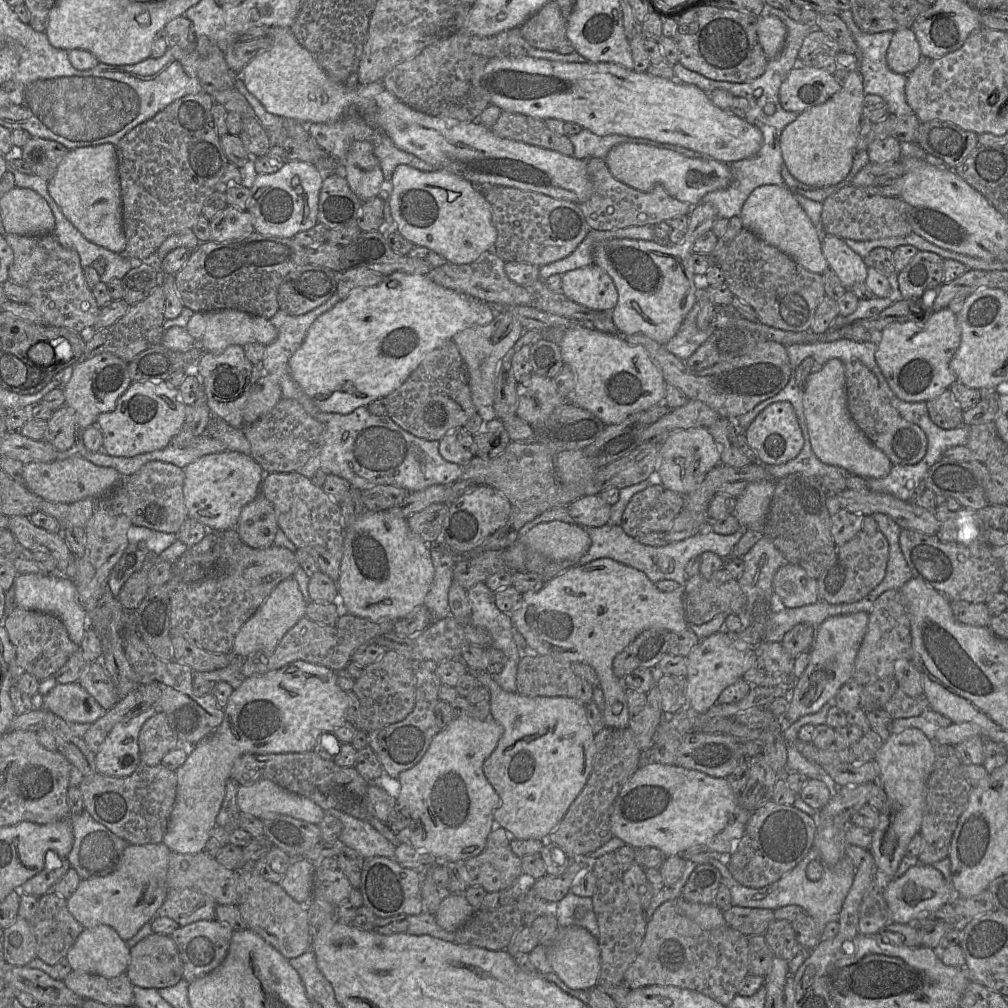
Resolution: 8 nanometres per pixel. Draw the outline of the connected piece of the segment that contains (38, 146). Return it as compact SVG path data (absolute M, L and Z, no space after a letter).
M31 138L21 148L20 156L30 165L34 175L49 181L69 150L54 140Z

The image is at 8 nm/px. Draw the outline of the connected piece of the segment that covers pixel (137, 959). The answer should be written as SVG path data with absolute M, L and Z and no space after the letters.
M150 934L130 949L125 974L133 986L160 990L182 979L179 952L169 935Z

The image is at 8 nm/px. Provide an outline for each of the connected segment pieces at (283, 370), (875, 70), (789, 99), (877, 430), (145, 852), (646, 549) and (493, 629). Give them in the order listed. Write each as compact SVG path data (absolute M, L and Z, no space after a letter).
M335 293L325 303L306 314L292 316L279 309L275 313L275 315L269 319L274 327L277 329L278 335L277 338L270 345L266 346L262 363L264 365L266 374L272 374L277 377L282 390L282 398L300 401L301 396L306 396L312 402L312 400L303 392L303 390L293 379L289 369L289 359L303 343L308 329L310 328L312 323L319 316L330 310L340 300L340 297Z
M851 10L841 11L840 17L847 25L858 46L858 61L856 56L839 53L835 56L839 67L845 67L849 71L859 69L863 76L863 87L865 94L881 96L886 101L890 114L896 116L913 114L913 110L908 105L905 97L908 76L893 72L890 70L887 64L887 50L894 31L885 31L875 34L867 33L860 29L856 24Z
M796 66L779 89L779 100L786 111L804 112L821 105L842 89L833 74L812 66Z
M860 360L843 361L849 413L865 436L882 450L892 465L918 463L926 454L927 438L923 430L905 420L881 389L875 374Z
M163 843L129 844L113 872L80 881L76 891L67 899L70 913L85 929L108 925L122 940L128 941L156 917L157 910L165 901L169 891L167 872L172 853Z
M654 473L647 480L620 489L618 501L610 506L609 523L602 527L584 527L590 536L591 546L588 551L575 562L576 565L584 565L601 558L609 558L642 571L653 583L661 580L674 580L680 585L685 586L689 580L685 568L692 558L700 556L707 551L711 551L724 559L729 558L734 546L744 534L745 529L742 527L733 534L724 535L716 533L714 530L707 531L706 525L704 525L697 534L678 542L668 543L662 547L644 545L637 539L628 536L620 527L623 512L632 496L648 488L651 484L659 484L656 483L656 475L654 475Z
M477 583L467 590L472 607L470 624L486 629L492 637L492 646L501 650L507 661L501 672L493 675L495 682L507 692L516 692L516 675L523 651L513 636L513 622L510 614L499 610L495 604L495 593L485 583Z

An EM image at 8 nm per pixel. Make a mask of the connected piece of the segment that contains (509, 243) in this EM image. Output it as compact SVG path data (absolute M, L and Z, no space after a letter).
M511 187L483 188L480 190L490 205L497 230L494 253L506 263L524 262L541 267L561 260L570 255L591 230L576 203Z

